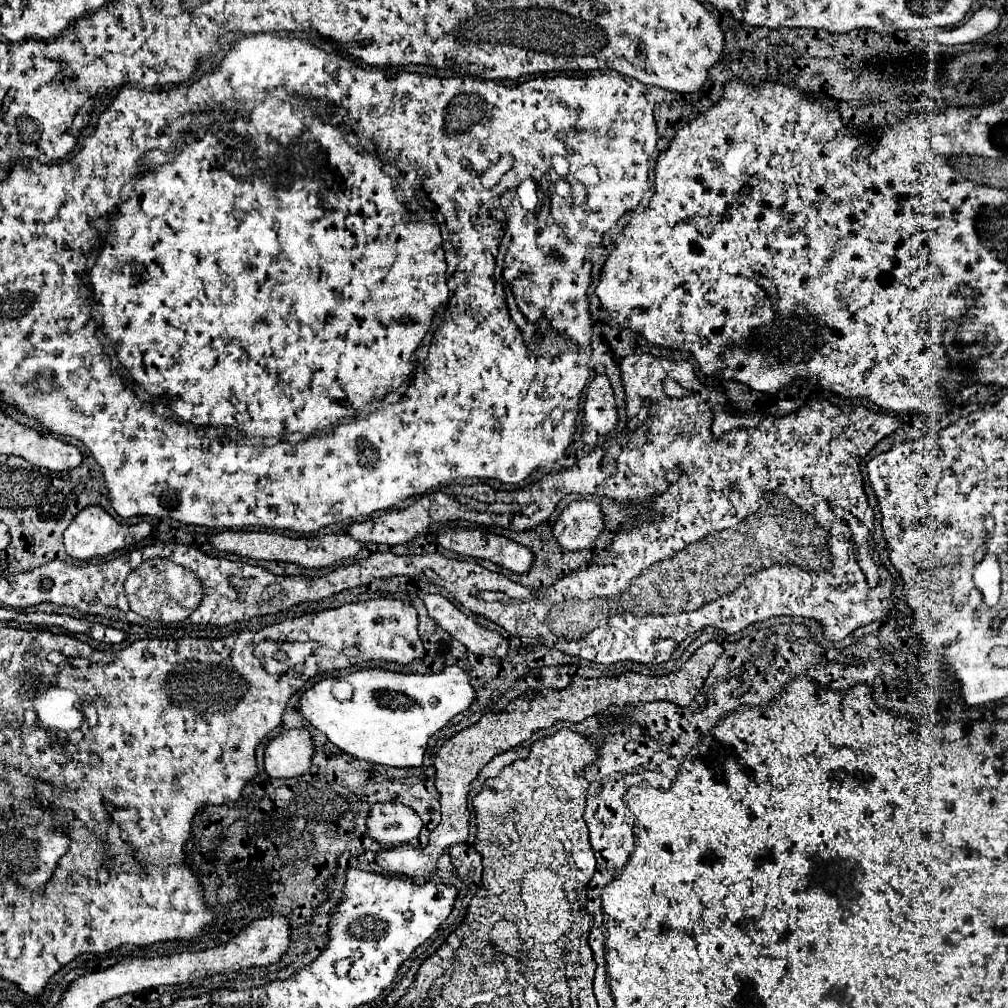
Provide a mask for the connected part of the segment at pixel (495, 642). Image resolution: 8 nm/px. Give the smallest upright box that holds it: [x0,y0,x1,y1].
[423,593,507,657]

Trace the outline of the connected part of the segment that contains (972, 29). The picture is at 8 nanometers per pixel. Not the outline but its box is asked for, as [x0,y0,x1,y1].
[935,9,999,45]

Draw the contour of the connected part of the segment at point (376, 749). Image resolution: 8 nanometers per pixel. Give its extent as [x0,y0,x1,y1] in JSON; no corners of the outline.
[299,665,475,767]

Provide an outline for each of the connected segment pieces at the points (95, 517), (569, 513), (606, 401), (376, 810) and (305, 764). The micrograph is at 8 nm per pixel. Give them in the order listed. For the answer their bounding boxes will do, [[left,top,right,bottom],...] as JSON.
[[65,507,151,561],[553,501,605,551],[581,375,617,447],[367,803,421,847],[265,729,313,779]]

